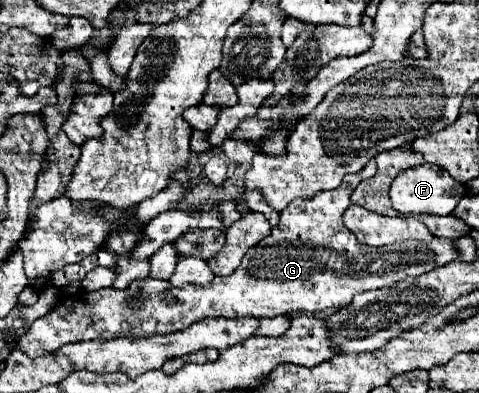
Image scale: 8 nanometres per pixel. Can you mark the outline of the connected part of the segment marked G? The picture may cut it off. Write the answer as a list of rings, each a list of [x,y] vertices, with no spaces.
[[[370,159],[366,167],[354,175],[346,175],[342,185],[316,193],[312,199],[294,199],[282,213],[280,223],[272,227],[272,235],[268,235],[268,241],[260,241],[256,247],[248,249],[246,257],[242,259],[242,265],[230,275],[230,277],[214,277],[214,281],[208,287],[198,285],[184,285],[184,287],[172,287],[168,281],[162,279],[140,279],[130,285],[126,291],[116,289],[100,289],[96,293],[84,293],[80,295],[80,313],[74,309],[64,313],[64,303],[58,303],[58,307],[32,323],[30,331],[18,339],[18,349],[24,351],[28,357],[40,357],[58,351],[62,345],[68,343],[80,343],[80,341],[108,341],[116,337],[152,337],[152,335],[164,335],[182,331],[184,327],[210,319],[210,317],[224,317],[224,319],[240,319],[240,317],[276,317],[286,313],[314,313],[324,309],[342,309],[352,303],[352,297],[362,291],[390,287],[406,277],[416,277],[422,273],[428,273],[434,269],[434,265],[446,265],[456,259],[456,247],[452,247],[452,239],[438,239],[432,241],[402,241],[394,245],[384,247],[368,247],[362,245],[342,223],[342,213],[350,207],[350,195],[356,189],[356,185],[376,173],[376,161]]]

